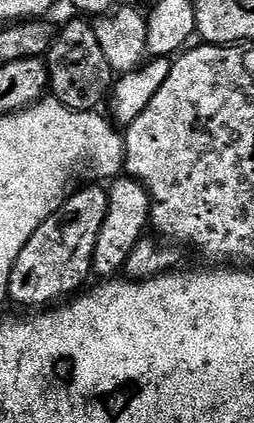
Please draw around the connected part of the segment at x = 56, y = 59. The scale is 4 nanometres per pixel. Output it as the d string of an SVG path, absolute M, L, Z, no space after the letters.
M74 17L63 29L61 27L46 56L46 64L53 98L78 112L97 110L113 88L114 72L105 60L93 24L83 18Z

